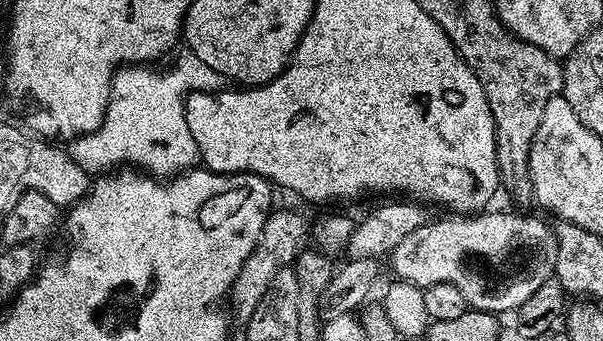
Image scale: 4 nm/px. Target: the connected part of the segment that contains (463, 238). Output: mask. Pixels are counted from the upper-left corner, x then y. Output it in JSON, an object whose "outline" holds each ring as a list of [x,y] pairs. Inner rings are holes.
{"outline":[[[480,211],[475,215],[448,215],[445,221],[429,220],[423,225],[414,227],[414,231],[410,231],[410,235],[406,235],[391,251],[390,262],[392,261],[392,269],[396,272],[395,276],[421,287],[441,285],[442,283],[455,283],[464,287],[467,286],[468,281],[468,273],[464,270],[464,257],[484,257],[485,263],[490,268],[497,269],[504,277],[513,273],[513,277],[505,285],[498,286],[496,293],[482,294],[478,301],[479,308],[497,315],[505,315],[504,313],[510,312],[511,309],[513,312],[514,305],[511,305],[511,301],[517,306],[526,303],[526,299],[530,295],[534,295],[534,291],[538,291],[538,287],[542,287],[542,283],[553,276],[556,264],[556,235],[550,225],[548,229],[547,223],[539,221],[536,217],[523,217],[520,213],[492,212]],[[527,261],[528,270],[524,273],[523,265]],[[523,281],[525,281],[524,289],[520,289],[520,284]]]}

